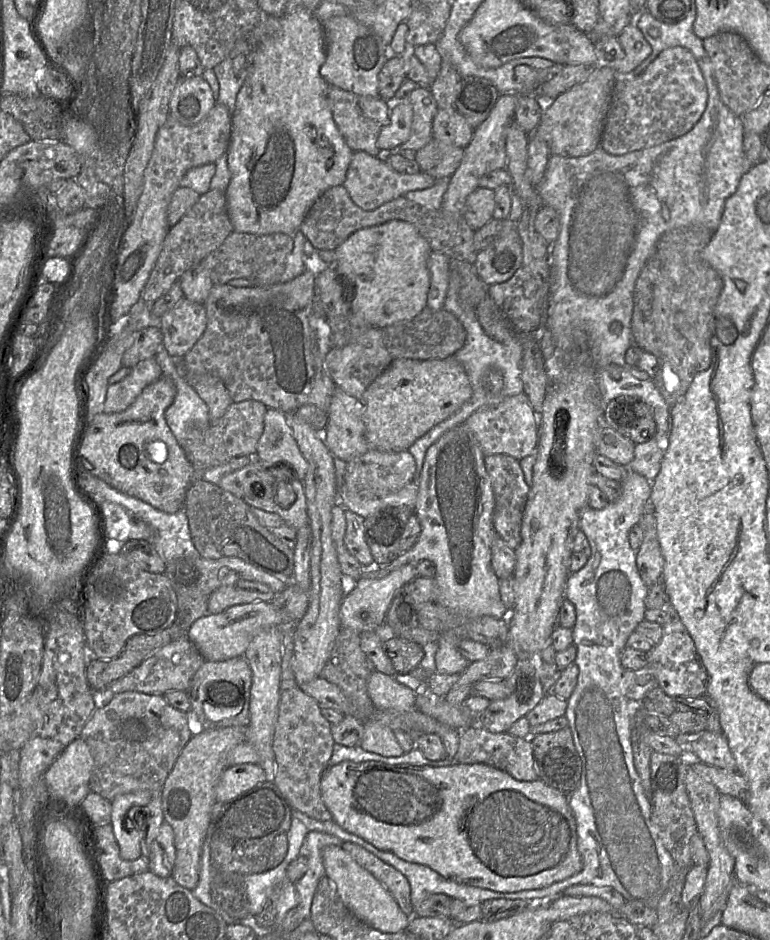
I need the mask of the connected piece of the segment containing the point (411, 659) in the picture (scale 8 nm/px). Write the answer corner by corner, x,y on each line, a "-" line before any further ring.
383,635
383,649
397,673
410,673
424,657
422,645
396,635

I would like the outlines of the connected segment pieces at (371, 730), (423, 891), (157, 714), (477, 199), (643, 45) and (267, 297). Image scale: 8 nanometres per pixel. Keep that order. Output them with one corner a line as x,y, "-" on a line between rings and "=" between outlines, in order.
364,721
363,723
364,733
360,746
364,750
383,756
404,754
393,730
376,721
=
627,467
627,475
621,481
622,493
617,501
610,502
603,509
587,507
581,514
579,529
587,537
591,554
583,568
571,573
566,582
565,598
573,603
576,611
576,622
572,628
573,644
577,648
574,663
579,668
577,684
567,699
565,717
568,721
574,744
582,761
582,773
579,786
569,794
569,805
577,825
577,846
583,859
583,868
577,874
551,885
518,892
497,892
481,887
458,884
442,877
428,866
405,861
395,854
382,851
361,837
340,827
335,821
320,821
307,814
292,809
292,818
299,819
308,831
318,831
337,837
342,842
357,844
400,871
409,881
411,902
416,908
428,894
445,894
461,901
480,901
487,899
521,899
530,903
543,902
559,896
563,891
577,884
611,886
620,892
626,901
636,902
656,909
666,891
675,861
663,845
655,825
651,820
651,803
641,783
634,764
631,743
633,704
621,691
621,678
624,668
620,656
627,647
629,635
644,620
646,611
645,599
649,587
643,582
636,566
636,552
629,544
629,531
639,523
645,503
651,494
651,481
=
136,691
114,694
107,705
94,710
80,734
94,761
90,791
109,801
138,790
160,793
191,737
189,713
171,706
164,695
=
478,187
467,197
461,215
476,232
493,218
494,208
495,191
=
636,25
626,26
617,39
625,53
624,57
609,63
603,63
617,73
633,71
651,54
650,44
=
306,269
294,279
282,283
248,287
234,287
229,284
213,285
204,303
207,313
206,329
200,339
184,356
184,365
187,367
188,371
195,374
211,373
218,376
223,381
233,402
256,400
263,403
267,408
277,409
282,412
294,412
303,405
312,404
328,413
337,386
323,364
324,357
322,357
319,351
314,332
310,326
310,318
314,314
314,280
315,275
310,270

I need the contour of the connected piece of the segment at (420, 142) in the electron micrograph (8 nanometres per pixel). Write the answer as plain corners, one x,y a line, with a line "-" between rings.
417,87
407,96
413,108
411,133
408,140
399,149
418,151
432,138
432,122
438,106
429,89

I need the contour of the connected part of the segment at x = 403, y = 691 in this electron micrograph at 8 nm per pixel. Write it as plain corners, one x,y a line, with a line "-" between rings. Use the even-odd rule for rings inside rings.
373,671
367,690
377,709
405,712
416,707
417,693
399,683
394,676

